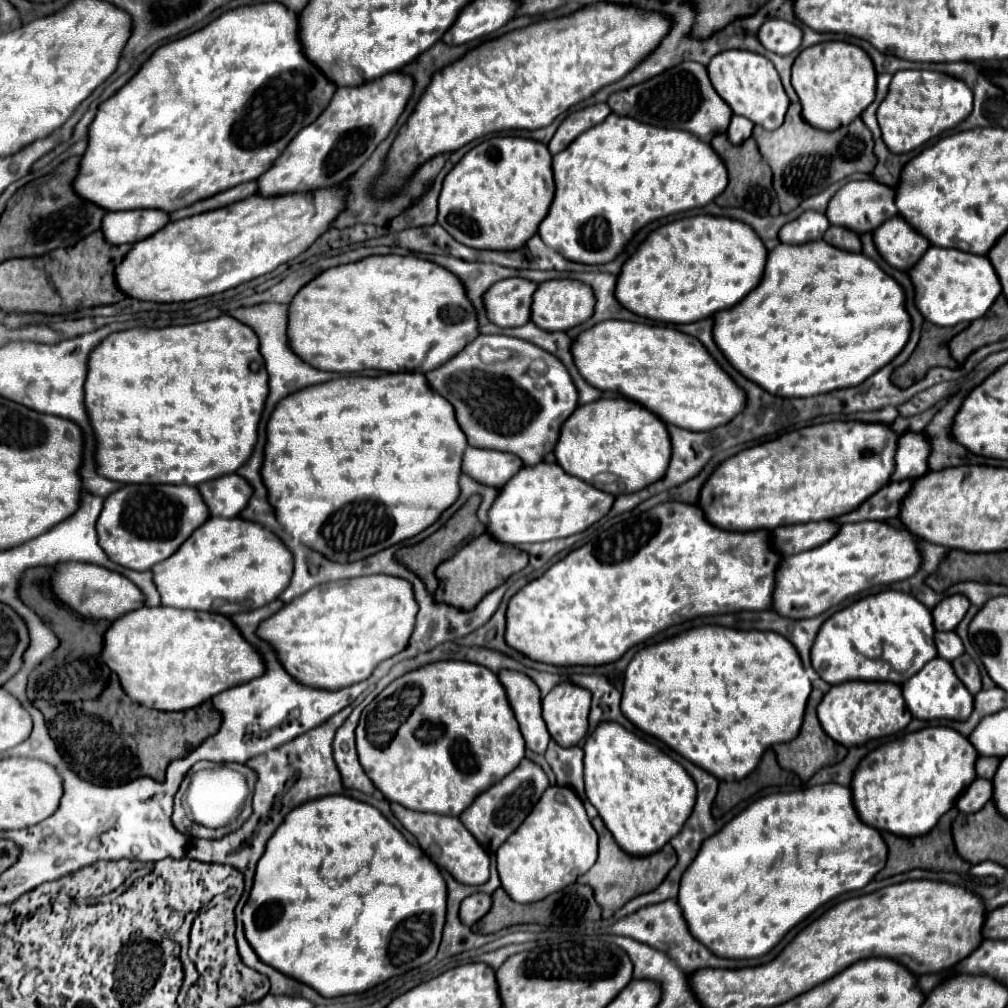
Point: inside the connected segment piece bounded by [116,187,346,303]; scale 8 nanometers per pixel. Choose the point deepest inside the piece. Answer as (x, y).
(206, 254)

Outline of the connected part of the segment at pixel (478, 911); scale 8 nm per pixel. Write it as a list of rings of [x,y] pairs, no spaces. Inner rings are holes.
[[[476,893],[468,899],[464,899],[464,903],[460,905],[460,921],[468,927],[474,925],[478,919],[482,919],[488,913],[490,905],[492,905],[492,901],[490,901],[490,895],[486,895],[486,893]]]

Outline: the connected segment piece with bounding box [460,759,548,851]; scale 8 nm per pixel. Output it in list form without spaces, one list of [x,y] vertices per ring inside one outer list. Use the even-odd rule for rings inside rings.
[[[524,759],[510,775],[506,775],[502,781],[498,781],[488,791],[484,791],[480,795],[480,799],[476,799],[460,815],[460,821],[464,823],[464,827],[468,827],[468,831],[476,837],[476,841],[486,851],[496,851],[528,817],[528,813],[538,803],[538,799],[542,797],[546,787],[548,787],[548,777],[542,771],[542,767],[532,763],[530,759]]]

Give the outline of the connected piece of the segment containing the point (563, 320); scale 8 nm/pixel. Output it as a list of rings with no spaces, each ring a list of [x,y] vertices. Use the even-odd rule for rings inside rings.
[[[576,279],[548,281],[548,283],[538,285],[538,291],[534,295],[532,321],[544,331],[568,331],[568,329],[584,323],[586,319],[590,319],[594,305],[596,305],[594,291],[586,283],[580,283]]]

